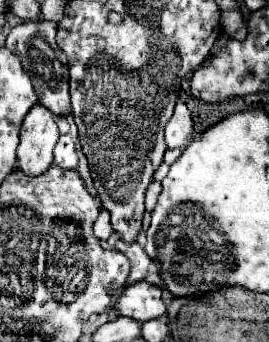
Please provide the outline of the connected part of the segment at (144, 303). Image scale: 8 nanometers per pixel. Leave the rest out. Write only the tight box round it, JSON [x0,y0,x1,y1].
[114,281,166,323]

